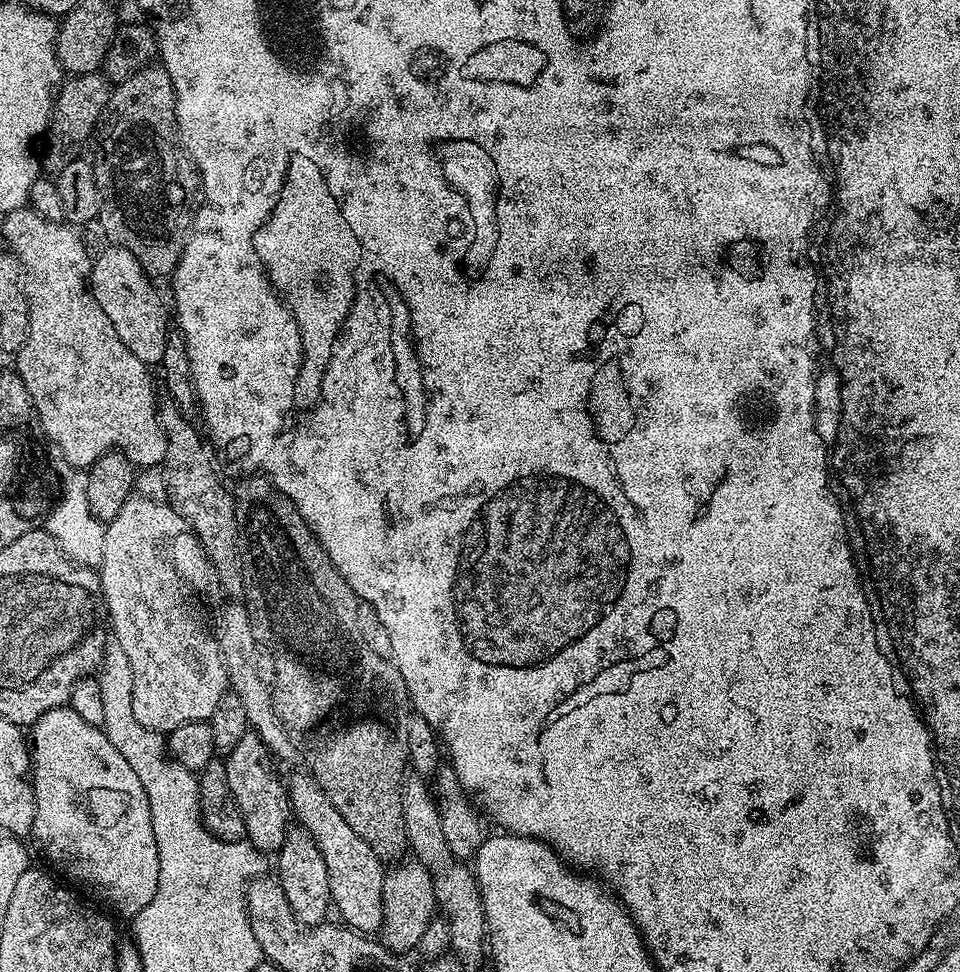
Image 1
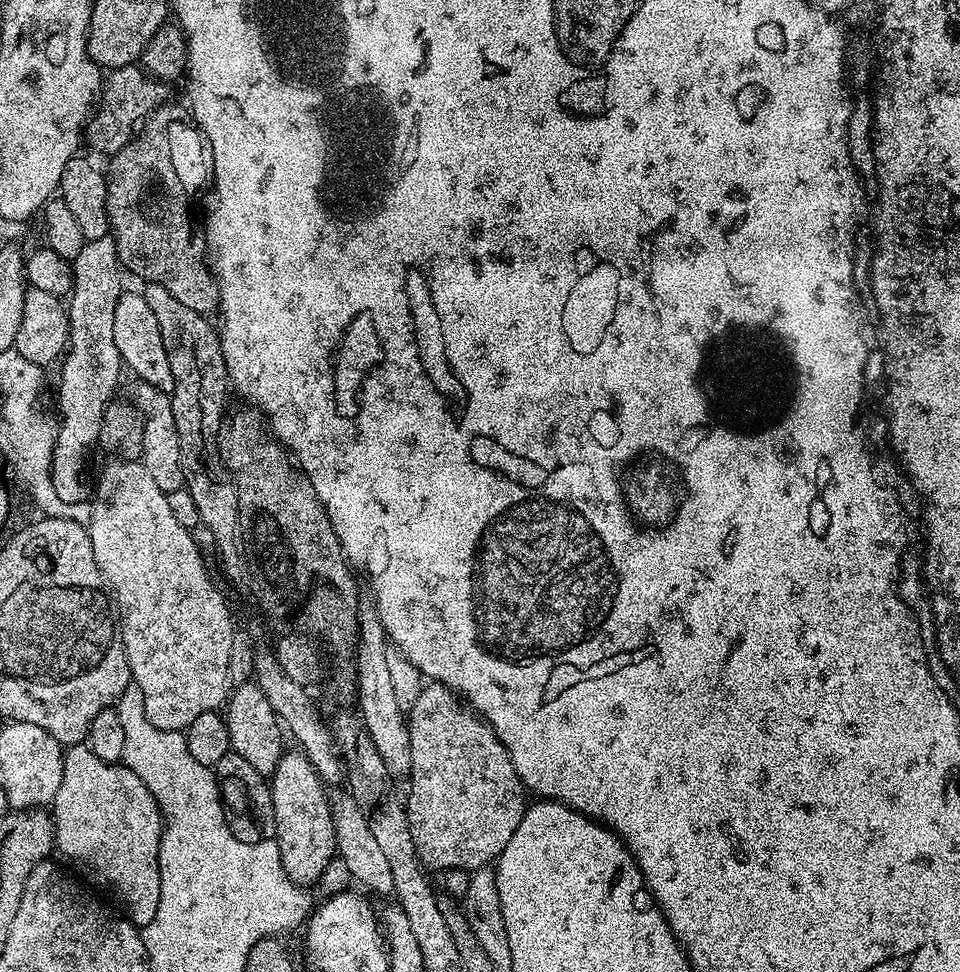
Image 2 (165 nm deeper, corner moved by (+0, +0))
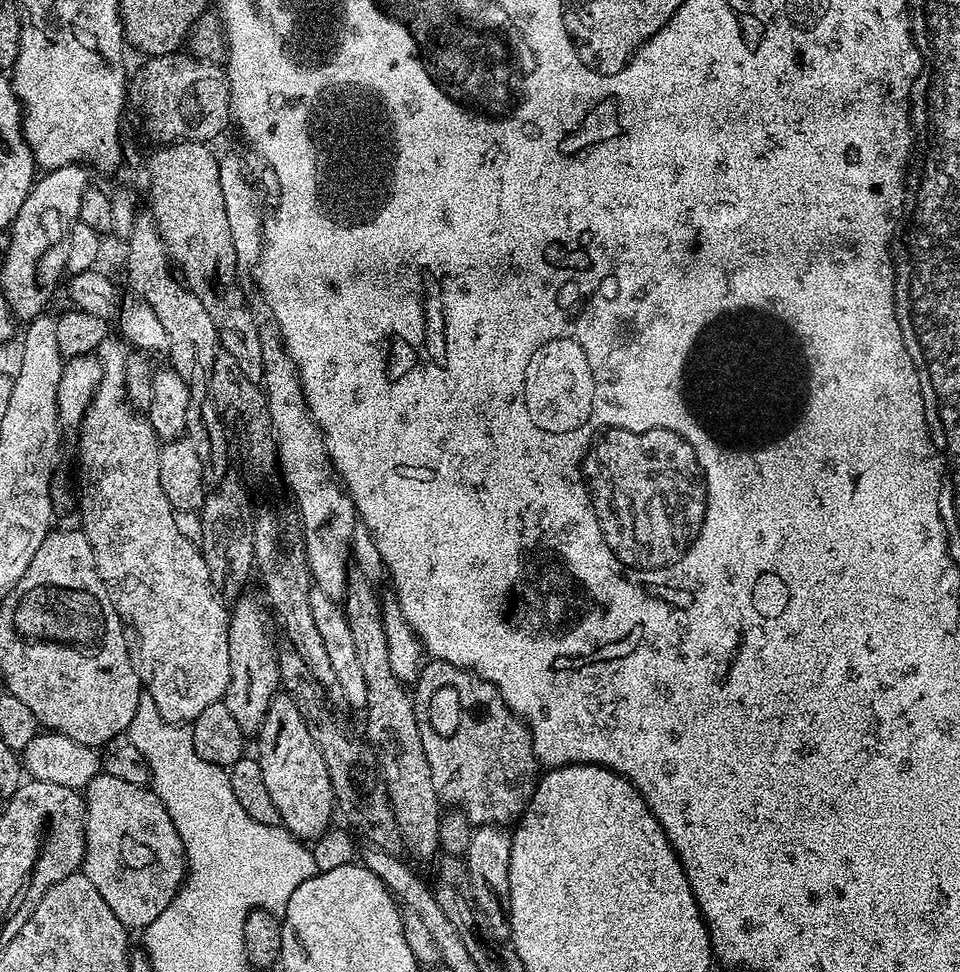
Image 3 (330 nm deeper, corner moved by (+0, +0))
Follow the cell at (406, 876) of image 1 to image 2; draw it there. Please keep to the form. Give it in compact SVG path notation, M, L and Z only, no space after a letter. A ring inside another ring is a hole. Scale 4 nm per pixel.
M425 683L422 694L418 694L418 702L407 709L406 716L412 763L412 771L406 780L406 807L410 834L421 861L435 870L475 870L491 865L502 850L506 850L506 842L510 842L514 830L518 830L526 807L526 789L514 770L506 746L494 734L488 721L445 684Z

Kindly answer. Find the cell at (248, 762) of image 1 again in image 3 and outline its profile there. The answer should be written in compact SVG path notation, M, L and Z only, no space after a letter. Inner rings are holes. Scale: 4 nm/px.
M249 594L240 596L231 605L228 622L230 686L222 703L226 710L230 710L230 714L234 714L234 722L238 722L238 726L245 734L259 733L272 705L272 699L281 691L277 649L272 648L272 636L268 633L269 613L265 605L261 604Z

